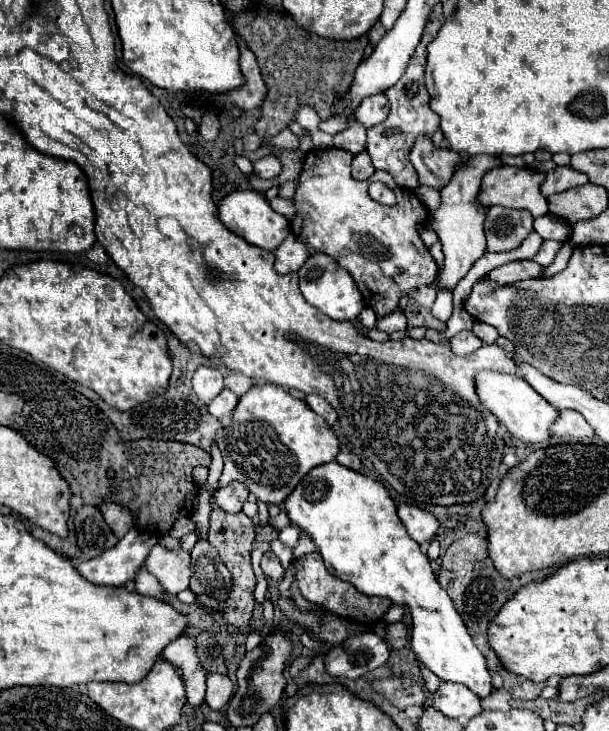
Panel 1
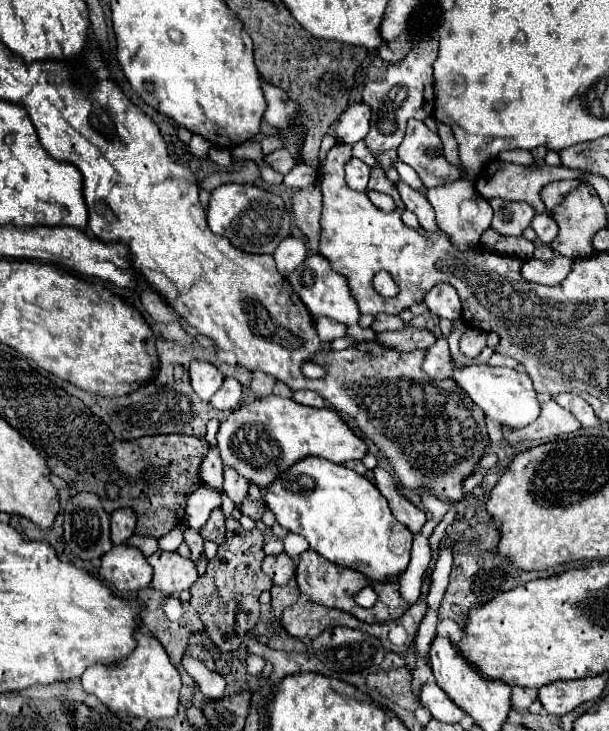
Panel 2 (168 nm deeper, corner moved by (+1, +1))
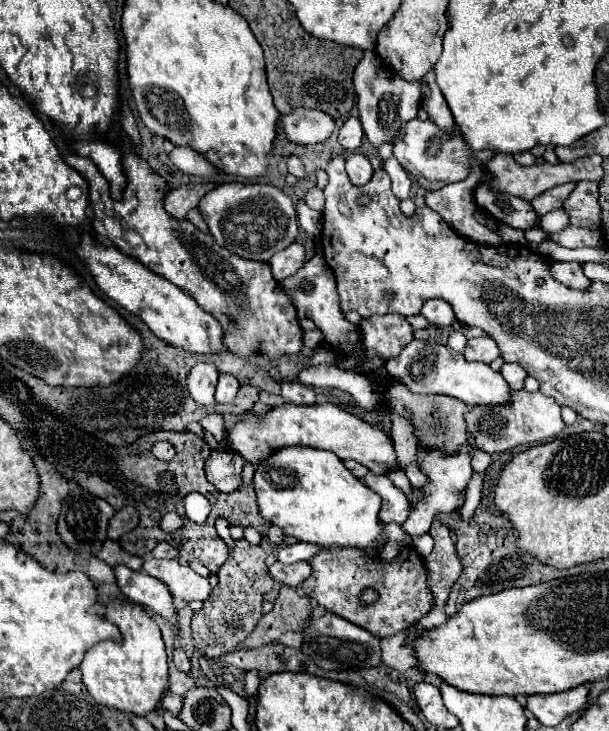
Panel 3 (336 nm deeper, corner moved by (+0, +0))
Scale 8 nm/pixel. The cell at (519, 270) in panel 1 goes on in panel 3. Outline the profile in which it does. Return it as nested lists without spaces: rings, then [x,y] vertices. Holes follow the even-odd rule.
[[[552,262],[552,276],[572,290],[588,290],[590,280],[584,276],[582,266],[576,262]]]

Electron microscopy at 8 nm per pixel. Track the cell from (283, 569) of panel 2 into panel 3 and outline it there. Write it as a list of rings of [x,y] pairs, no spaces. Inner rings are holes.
[[[276,562],[270,568],[270,574],[272,574],[274,580],[278,580],[286,586],[300,586],[312,574],[312,568],[310,568],[308,562],[296,562],[296,564],[290,564],[290,566]]]

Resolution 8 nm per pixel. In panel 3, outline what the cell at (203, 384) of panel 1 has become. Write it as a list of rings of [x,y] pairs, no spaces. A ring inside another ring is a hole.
[[[196,364],[188,374],[188,392],[198,404],[214,404],[218,370],[214,364]]]

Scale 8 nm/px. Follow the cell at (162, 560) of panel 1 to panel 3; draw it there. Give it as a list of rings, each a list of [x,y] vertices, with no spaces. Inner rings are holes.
[[[148,560],[144,562],[142,570],[164,582],[178,600],[206,600],[212,592],[206,578],[198,576],[190,566],[182,566],[176,560]]]

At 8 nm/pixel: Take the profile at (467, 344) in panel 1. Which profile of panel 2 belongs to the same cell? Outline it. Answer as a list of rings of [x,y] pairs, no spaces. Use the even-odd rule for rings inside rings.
[[[467,327],[463,337],[461,337],[461,343],[459,343],[459,349],[465,357],[469,359],[475,359],[481,349],[485,347],[485,339],[487,339],[487,333],[481,331],[481,329],[475,329],[475,327]]]

